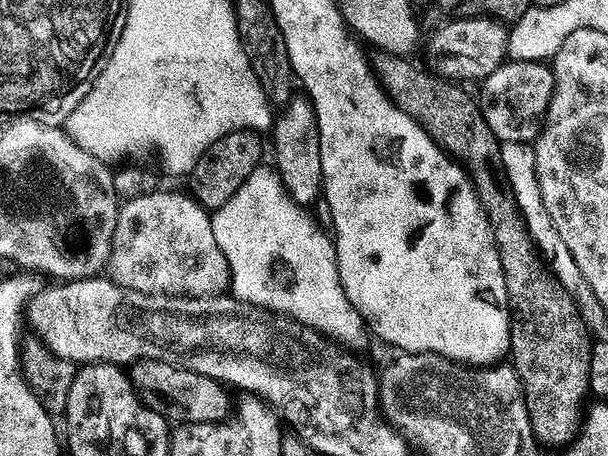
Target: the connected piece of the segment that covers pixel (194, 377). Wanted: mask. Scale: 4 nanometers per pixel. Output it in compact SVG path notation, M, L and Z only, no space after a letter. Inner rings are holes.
M140 359L138 363L132 364L128 368L127 374L138 395L141 396L141 402L146 403L151 410L159 413L170 424L224 423L226 419L230 418L230 388L203 373L167 365L163 361Z

